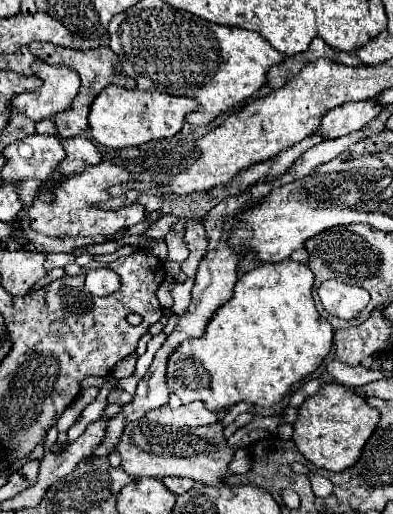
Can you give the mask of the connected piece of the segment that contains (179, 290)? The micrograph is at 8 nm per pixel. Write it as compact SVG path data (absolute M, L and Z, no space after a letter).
M167 275L162 284L167 284L171 287L171 294L174 300L172 311L179 317L183 315L191 302L191 289L195 281L195 277L188 277L187 280L181 284L170 285L174 278Z

